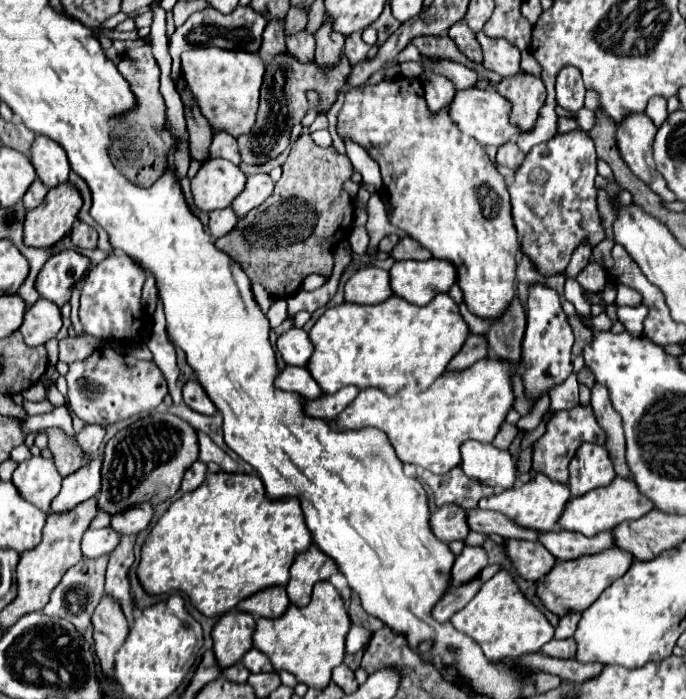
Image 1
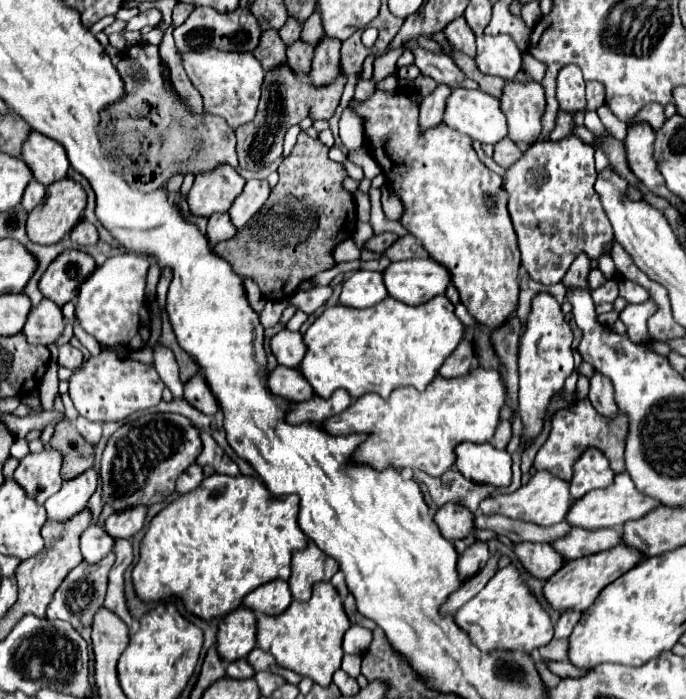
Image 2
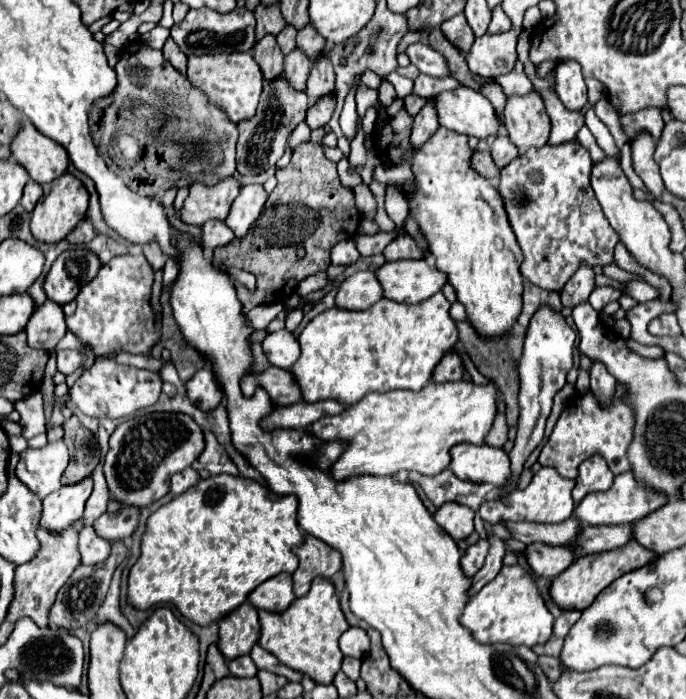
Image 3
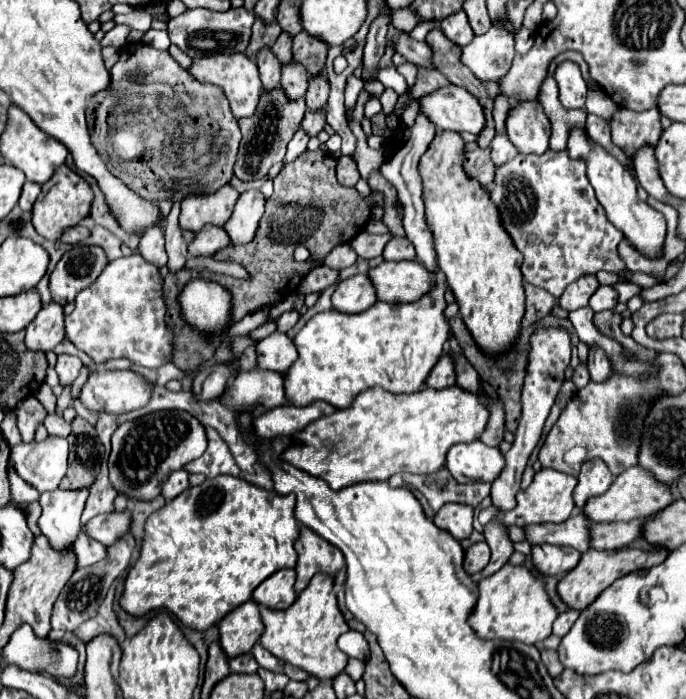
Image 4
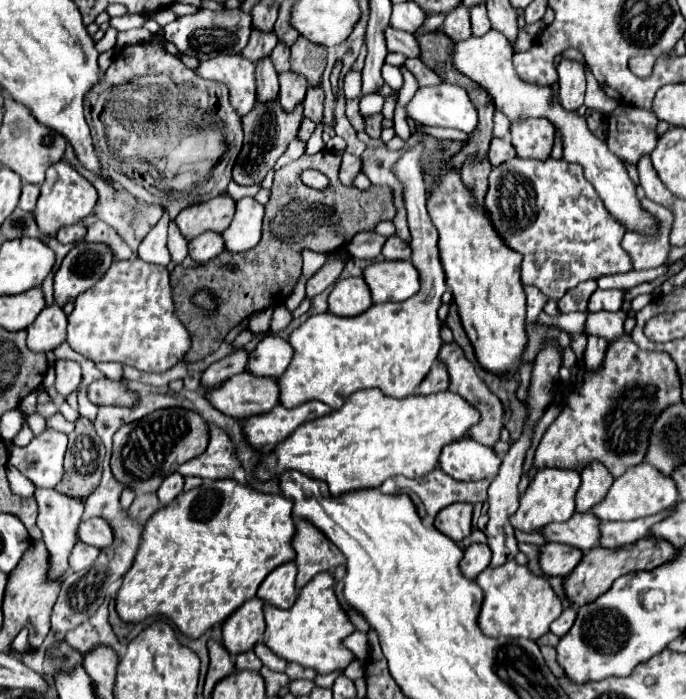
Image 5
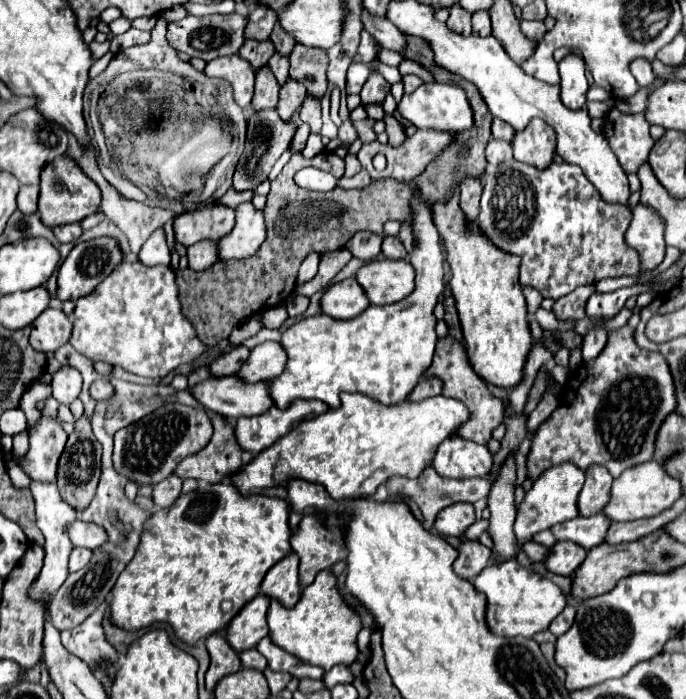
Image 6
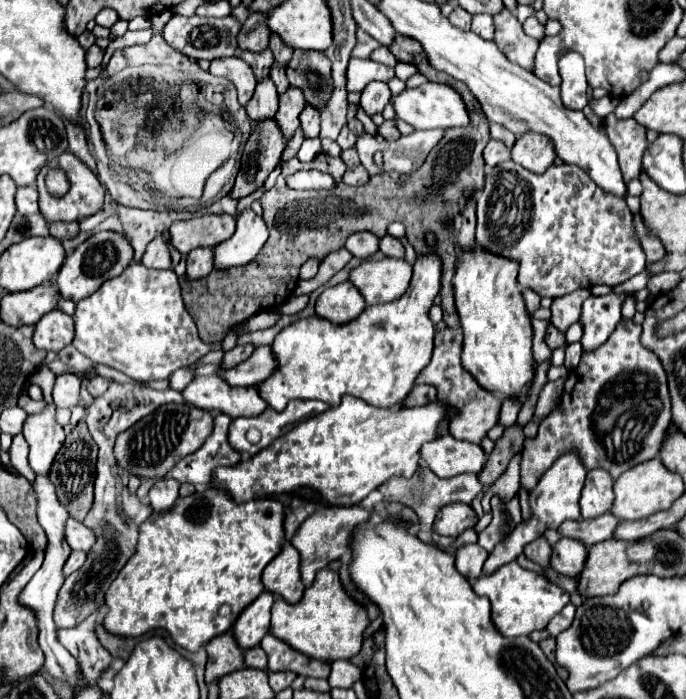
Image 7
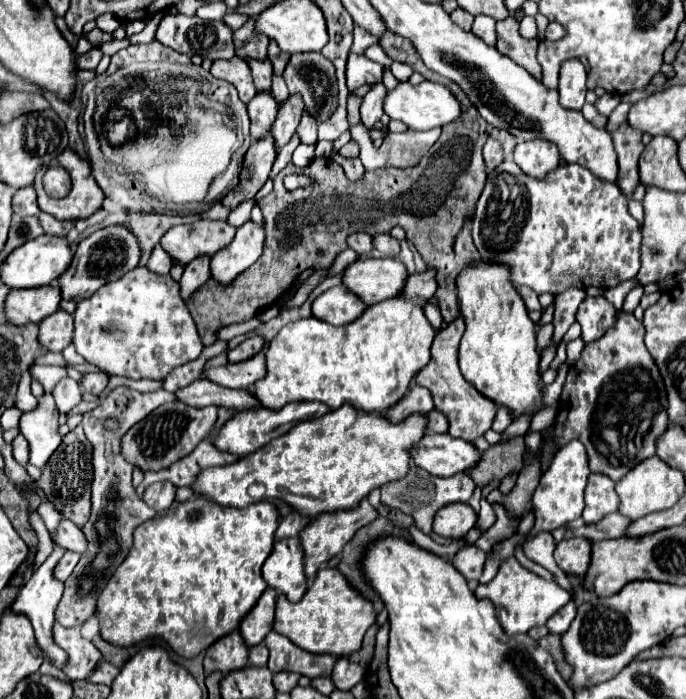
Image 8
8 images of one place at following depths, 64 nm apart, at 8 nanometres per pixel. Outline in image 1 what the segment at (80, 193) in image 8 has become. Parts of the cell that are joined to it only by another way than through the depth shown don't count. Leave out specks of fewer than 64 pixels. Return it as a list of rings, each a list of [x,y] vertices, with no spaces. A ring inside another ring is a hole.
[[[62,182],[50,188],[44,202],[26,214],[24,244],[52,248],[70,232],[80,208],[82,196],[72,182]]]

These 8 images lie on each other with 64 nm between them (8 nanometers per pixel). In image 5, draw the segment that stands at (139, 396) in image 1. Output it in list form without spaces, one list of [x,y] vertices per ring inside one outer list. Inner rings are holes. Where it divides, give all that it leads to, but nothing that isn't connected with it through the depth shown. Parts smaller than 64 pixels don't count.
[[[100,378],[88,386],[88,398],[96,406],[112,406],[112,404],[134,404],[136,396],[128,392],[128,388],[120,380]]]

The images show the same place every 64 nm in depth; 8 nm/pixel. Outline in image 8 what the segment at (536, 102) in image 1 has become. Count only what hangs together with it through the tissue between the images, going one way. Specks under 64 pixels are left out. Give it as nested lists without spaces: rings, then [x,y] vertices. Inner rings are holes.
[[[530,140],[520,142],[514,152],[514,162],[522,168],[522,172],[530,178],[542,180],[560,164],[560,152],[554,144],[546,140]]]

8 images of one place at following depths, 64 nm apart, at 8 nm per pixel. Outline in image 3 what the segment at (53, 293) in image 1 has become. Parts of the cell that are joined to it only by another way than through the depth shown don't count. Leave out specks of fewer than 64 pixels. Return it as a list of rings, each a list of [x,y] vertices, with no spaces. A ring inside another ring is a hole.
[[[84,246],[66,250],[52,264],[44,282],[44,290],[50,300],[64,306],[78,296],[84,284],[94,280],[100,268],[102,262],[94,250],[88,250]]]

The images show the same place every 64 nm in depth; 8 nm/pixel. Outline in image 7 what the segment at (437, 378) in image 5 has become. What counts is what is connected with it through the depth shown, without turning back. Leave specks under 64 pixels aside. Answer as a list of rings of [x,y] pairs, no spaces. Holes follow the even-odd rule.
[[[424,384],[424,386],[414,386],[412,392],[406,396],[406,400],[404,400],[402,406],[406,406],[406,408],[426,406],[426,404],[430,404],[434,400],[436,400],[436,390],[432,386],[426,386]]]

